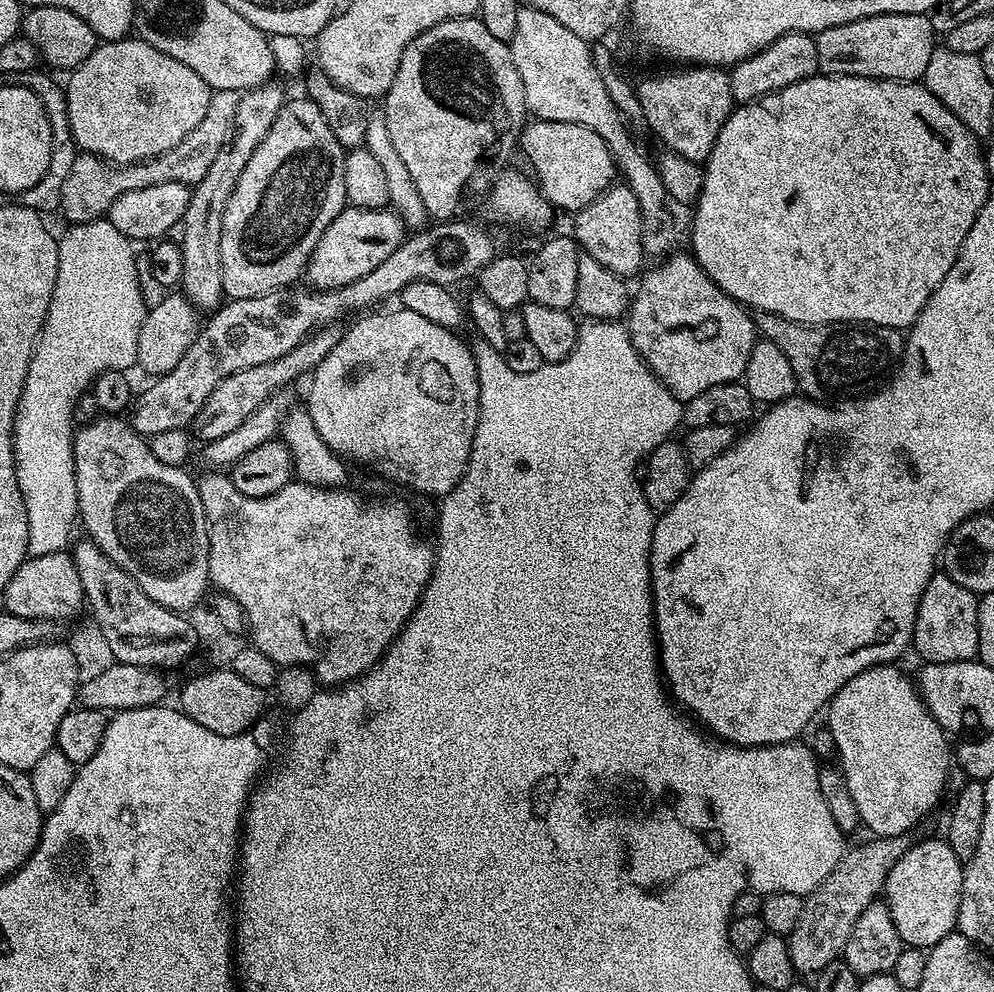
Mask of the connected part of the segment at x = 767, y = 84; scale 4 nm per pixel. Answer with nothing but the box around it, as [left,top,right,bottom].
[728,32,819,105]

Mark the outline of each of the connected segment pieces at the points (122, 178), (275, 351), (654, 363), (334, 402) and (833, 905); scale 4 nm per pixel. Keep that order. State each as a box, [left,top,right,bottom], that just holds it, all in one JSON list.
[[59,90,241,225],[130,218,498,438],[626,252,758,402],[306,306,480,498],[787,834,913,974]]

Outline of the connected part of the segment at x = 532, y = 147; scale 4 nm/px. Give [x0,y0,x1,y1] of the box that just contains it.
[518,119,618,214]

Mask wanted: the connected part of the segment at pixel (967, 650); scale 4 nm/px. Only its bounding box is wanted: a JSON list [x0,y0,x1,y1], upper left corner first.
[911,570,977,664]

